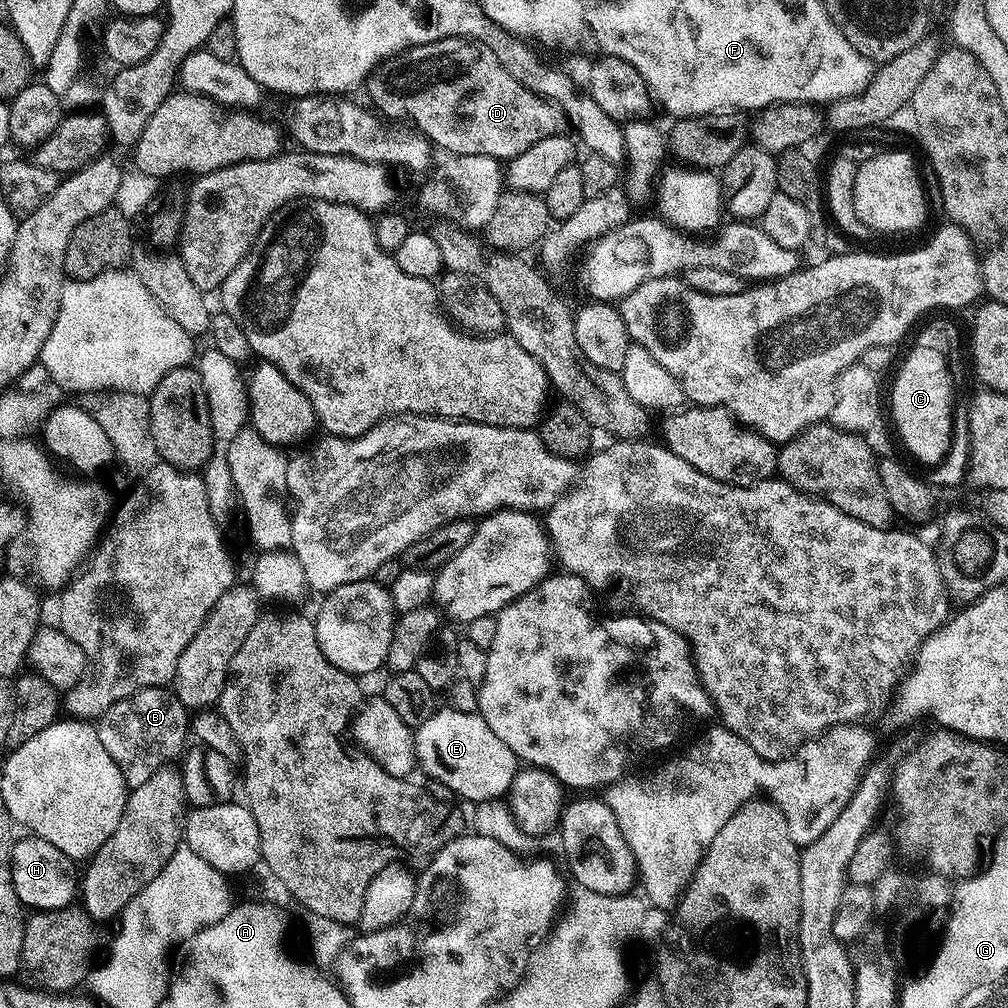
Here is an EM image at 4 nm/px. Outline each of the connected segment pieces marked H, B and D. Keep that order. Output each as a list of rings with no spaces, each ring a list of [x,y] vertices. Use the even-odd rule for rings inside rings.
[[[24,834],[12,845],[12,885],[25,909],[49,912],[69,907],[78,896],[76,868],[62,850],[36,835]]]
[[[167,687],[143,688],[114,702],[98,717],[95,726],[98,742],[118,766],[128,790],[142,786],[158,769],[171,765],[190,740],[189,709]]]
[[[451,36],[445,40],[438,42],[430,42],[422,46],[414,46],[401,52],[398,56],[393,56],[391,60],[385,60],[366,81],[366,89],[368,88],[368,96],[372,99],[371,107],[375,109],[381,117],[387,118],[392,122],[402,122],[402,119],[413,120],[415,131],[423,134],[429,142],[437,149],[445,148],[448,154],[453,157],[465,156],[466,154],[486,154],[490,158],[507,162],[513,160],[518,154],[522,154],[522,150],[530,150],[530,146],[534,146],[534,142],[542,142],[542,138],[550,138],[551,136],[561,135],[569,127],[568,117],[565,116],[563,109],[554,101],[542,98],[538,94],[534,94],[530,90],[526,90],[526,86],[522,86],[522,82],[518,82],[510,73],[502,66],[502,62],[498,62],[498,58],[494,54],[494,50],[490,50],[490,46],[486,46],[477,40],[470,40],[467,36]]]

